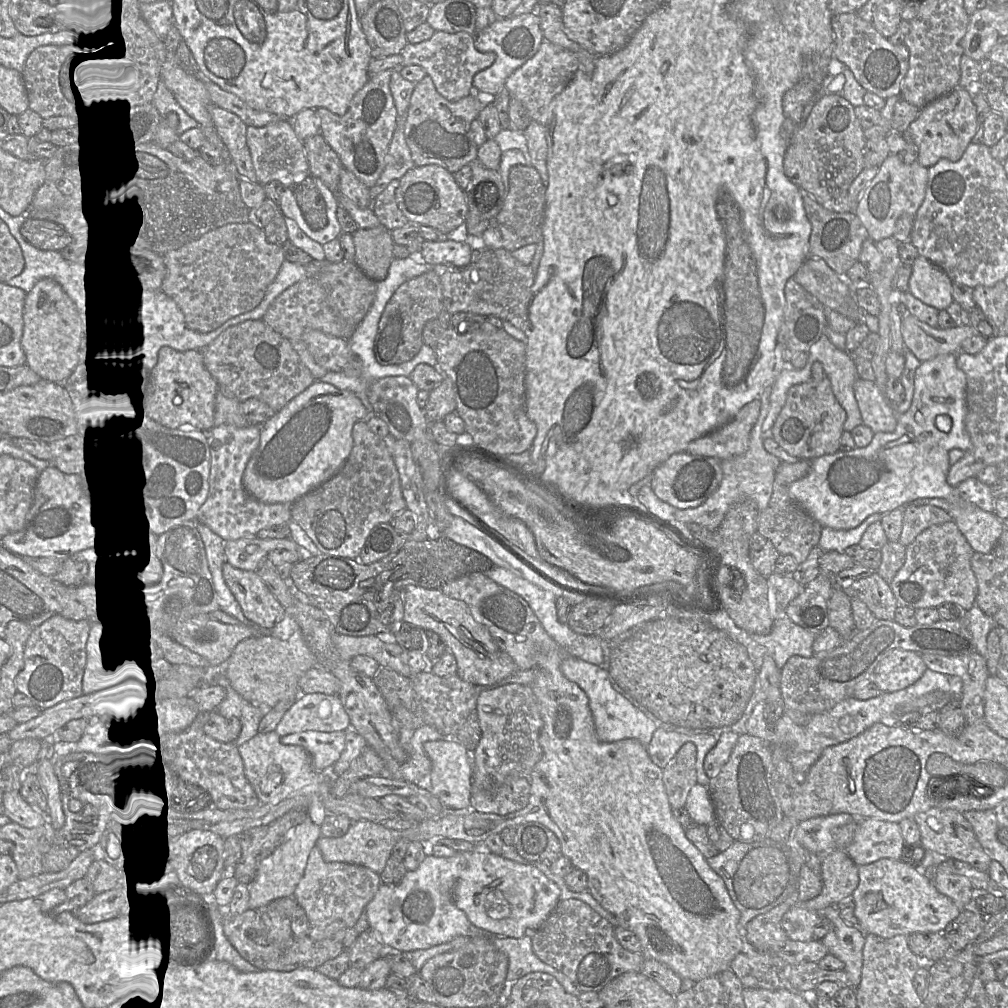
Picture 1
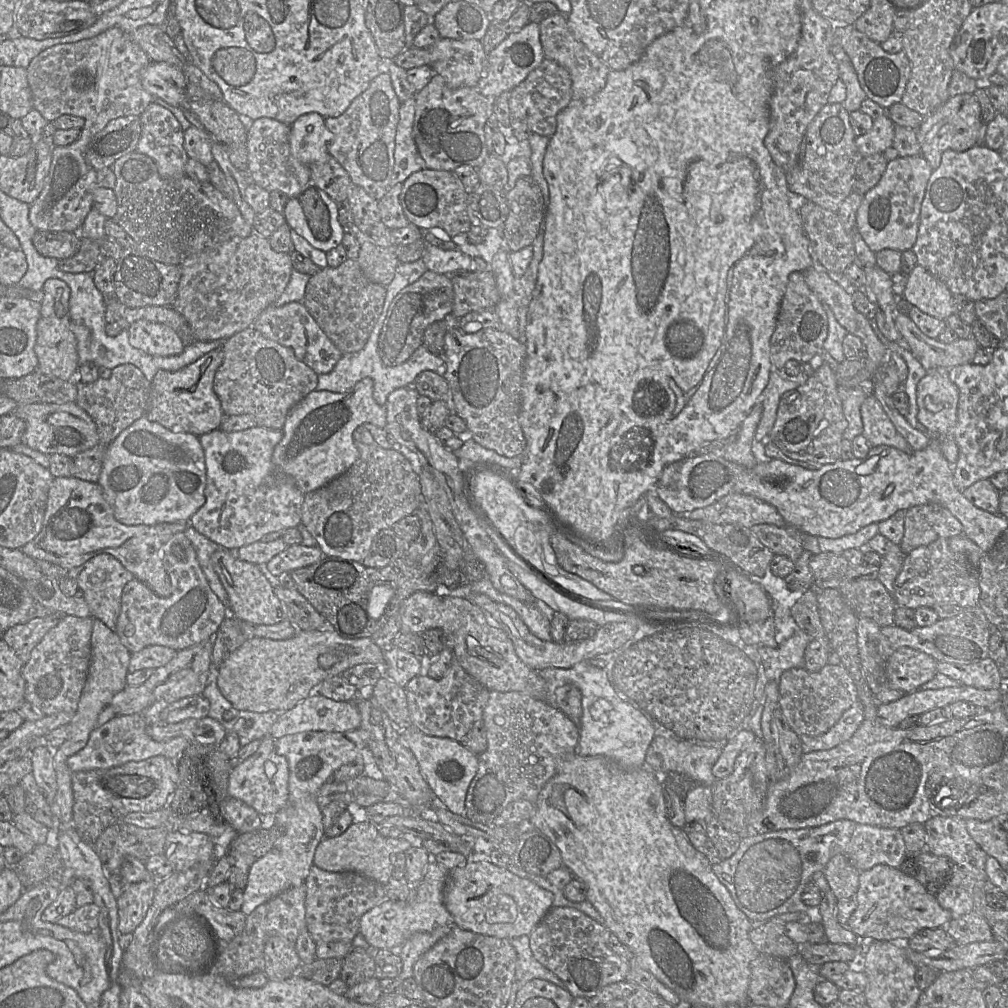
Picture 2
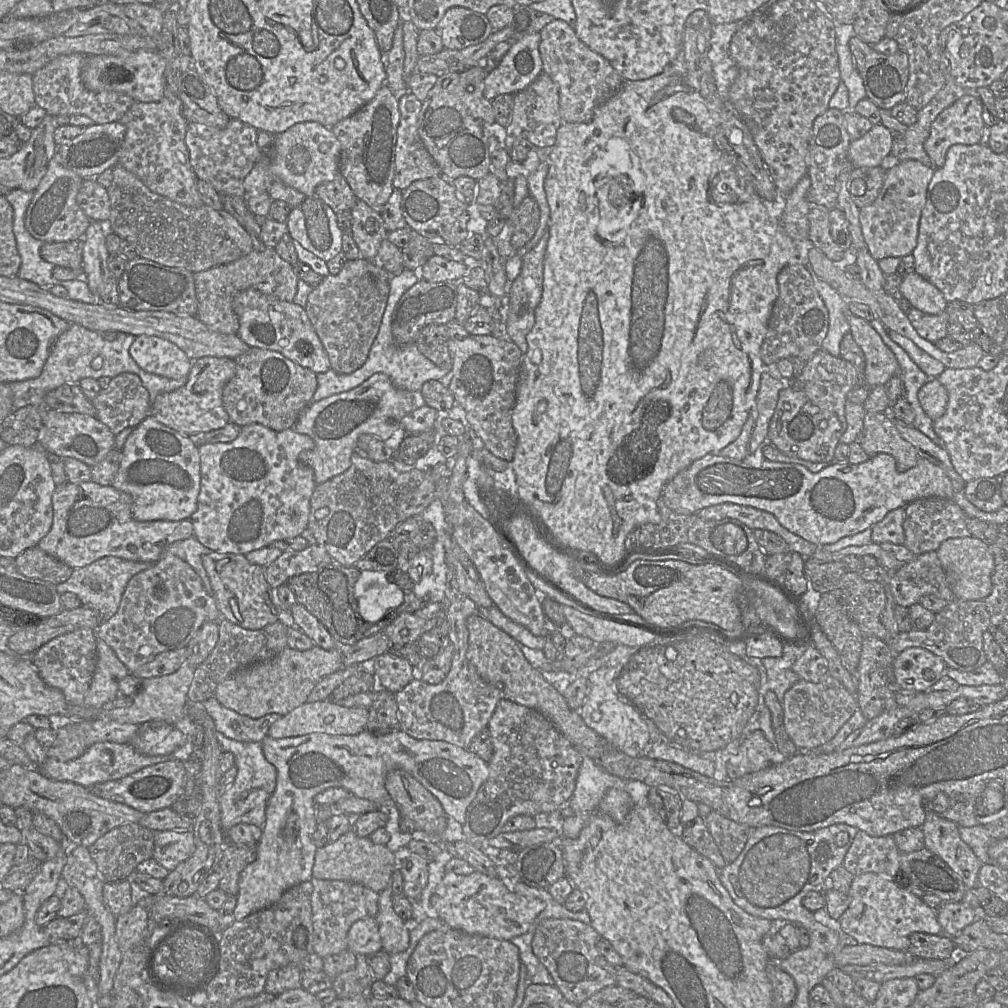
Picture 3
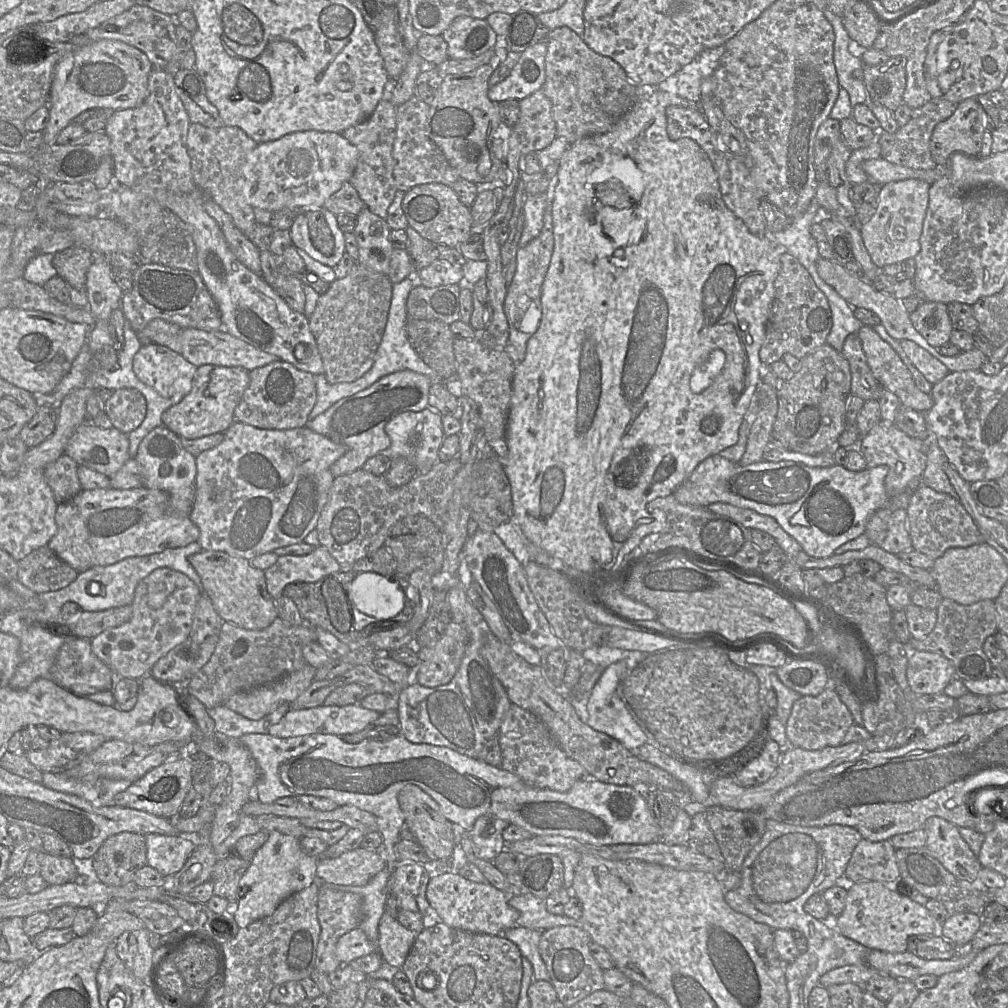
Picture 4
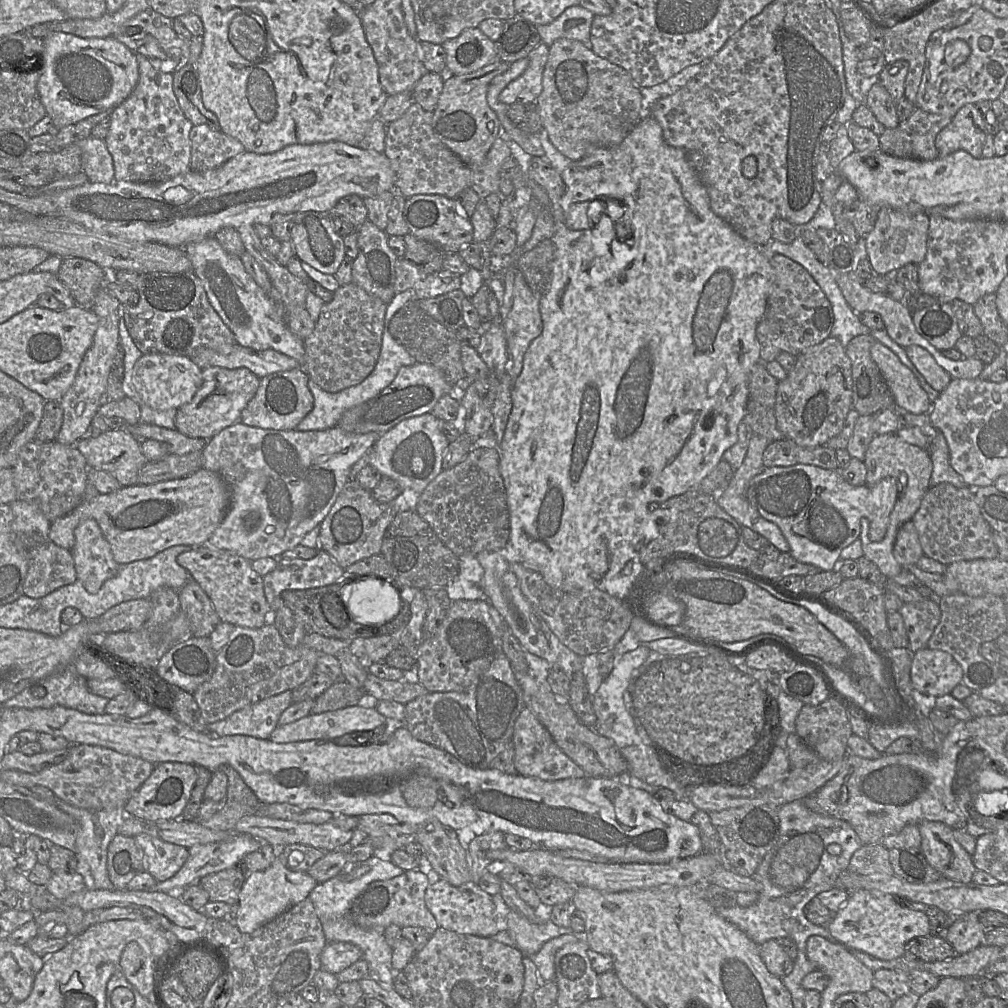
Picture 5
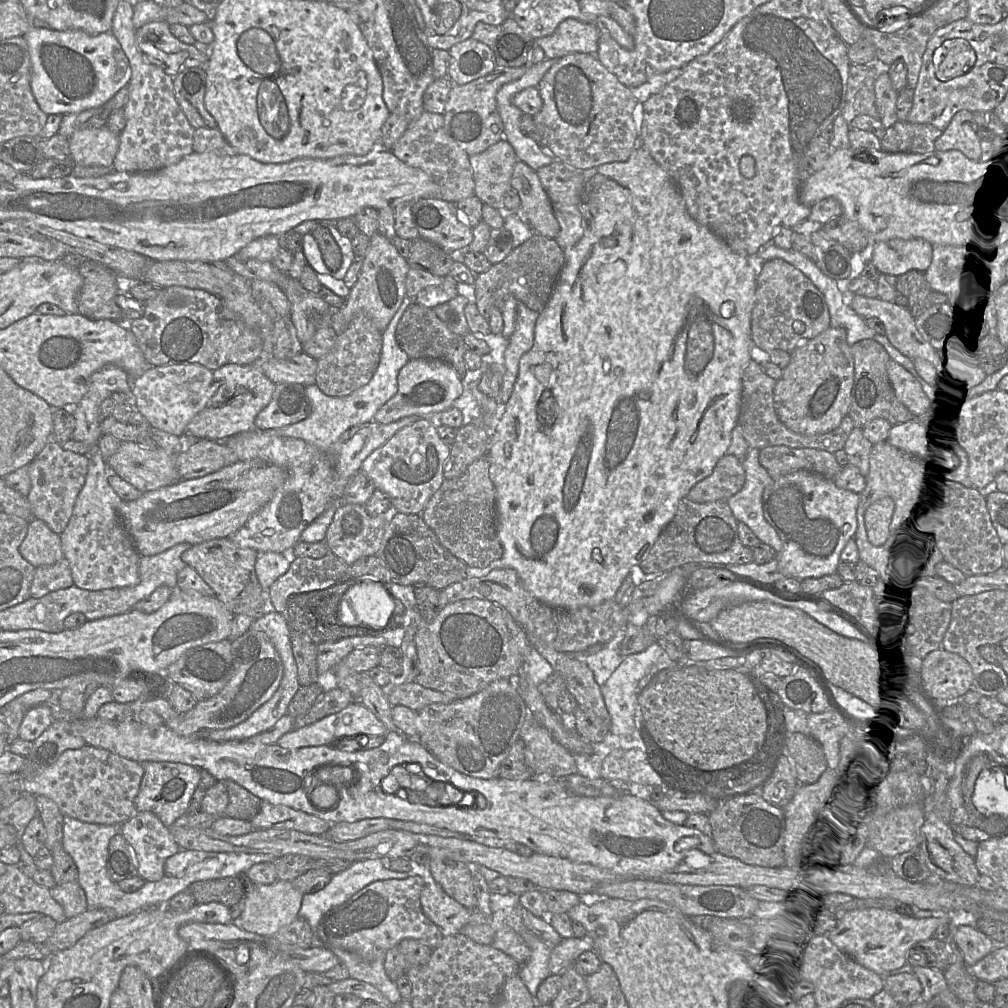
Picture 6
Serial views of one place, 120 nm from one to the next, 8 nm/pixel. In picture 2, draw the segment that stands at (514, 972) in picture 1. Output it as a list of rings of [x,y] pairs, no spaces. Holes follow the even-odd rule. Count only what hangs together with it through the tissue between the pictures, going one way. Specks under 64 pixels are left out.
[[[523,935],[510,940],[510,944],[517,953],[515,980],[524,985],[532,979],[542,979],[551,982],[558,987],[565,987],[564,983],[548,968],[538,962],[530,948],[529,936]]]

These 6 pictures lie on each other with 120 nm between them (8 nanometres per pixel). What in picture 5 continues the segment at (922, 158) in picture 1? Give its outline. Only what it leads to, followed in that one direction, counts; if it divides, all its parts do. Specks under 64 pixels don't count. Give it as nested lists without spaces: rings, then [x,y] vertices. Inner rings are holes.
[[[975,104],[961,107],[951,122],[936,136],[939,156],[947,156],[958,150],[968,152],[974,158],[982,158],[987,130],[981,113]]]

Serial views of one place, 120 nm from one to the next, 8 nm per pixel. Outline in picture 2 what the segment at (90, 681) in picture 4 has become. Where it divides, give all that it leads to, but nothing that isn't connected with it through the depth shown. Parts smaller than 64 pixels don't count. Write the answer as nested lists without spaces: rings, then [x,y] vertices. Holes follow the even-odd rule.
[[[61,616],[57,625],[50,629],[35,646],[29,661],[23,666],[22,676],[25,680],[25,699],[39,707],[45,715],[58,712],[76,713],[91,663],[92,630],[92,617]]]

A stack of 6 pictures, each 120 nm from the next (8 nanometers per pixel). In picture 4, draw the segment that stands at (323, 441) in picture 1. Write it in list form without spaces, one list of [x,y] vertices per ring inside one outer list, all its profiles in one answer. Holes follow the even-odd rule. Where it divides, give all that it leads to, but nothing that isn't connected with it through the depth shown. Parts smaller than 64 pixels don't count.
[[[402,370],[394,372],[380,378],[370,387],[345,398],[340,399],[329,407],[325,412],[321,413],[313,420],[308,421],[305,425],[310,430],[321,434],[336,444],[343,446],[346,451],[330,468],[334,478],[350,474],[363,467],[365,462],[380,454],[383,450],[390,446],[390,438],[385,432],[386,424],[397,415],[404,412],[420,412],[428,407],[429,389],[432,385],[430,379],[422,374],[411,370]]]

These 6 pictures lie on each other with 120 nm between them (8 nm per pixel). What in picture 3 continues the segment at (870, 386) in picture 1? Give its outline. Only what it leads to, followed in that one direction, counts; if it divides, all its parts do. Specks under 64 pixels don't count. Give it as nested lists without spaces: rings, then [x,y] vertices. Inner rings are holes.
[[[865,411],[864,425],[858,441],[870,457],[879,453],[892,455],[899,472],[909,470],[919,460],[916,449],[901,436],[888,412]]]

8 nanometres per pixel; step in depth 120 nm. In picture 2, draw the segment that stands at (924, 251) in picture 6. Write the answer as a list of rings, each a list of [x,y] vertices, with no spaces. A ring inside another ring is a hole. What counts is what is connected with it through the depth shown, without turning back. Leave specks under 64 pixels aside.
[[[899,156],[887,163],[880,181],[862,199],[856,225],[873,252],[883,249],[911,250],[916,242],[922,202],[933,169],[922,156]]]

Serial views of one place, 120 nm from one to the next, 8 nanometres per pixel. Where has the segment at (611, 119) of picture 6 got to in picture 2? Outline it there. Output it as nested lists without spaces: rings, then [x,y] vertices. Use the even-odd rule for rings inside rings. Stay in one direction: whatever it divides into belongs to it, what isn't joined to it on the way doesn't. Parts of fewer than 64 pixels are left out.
[[[561,13],[545,18],[540,24],[540,41],[544,56],[557,62],[570,74],[572,80],[572,99],[583,100],[601,91],[607,81],[610,68],[583,43],[578,41],[567,24],[567,17]]]

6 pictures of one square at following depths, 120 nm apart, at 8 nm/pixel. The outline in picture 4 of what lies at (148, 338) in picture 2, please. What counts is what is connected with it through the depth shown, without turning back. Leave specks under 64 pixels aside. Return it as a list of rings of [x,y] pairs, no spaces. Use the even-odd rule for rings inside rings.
[[[152,342],[142,344],[133,357],[133,371],[162,397],[187,395],[197,367],[170,348]]]

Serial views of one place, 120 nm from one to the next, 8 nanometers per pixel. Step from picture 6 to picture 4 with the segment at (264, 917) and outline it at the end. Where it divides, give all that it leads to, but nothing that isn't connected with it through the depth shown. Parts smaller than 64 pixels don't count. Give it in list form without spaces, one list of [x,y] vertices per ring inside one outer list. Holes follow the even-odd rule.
[[[278,831],[269,832],[267,841],[257,850],[239,882],[238,909],[233,916],[239,928],[271,915],[287,897],[319,881],[317,863],[318,858],[302,851],[300,839]]]

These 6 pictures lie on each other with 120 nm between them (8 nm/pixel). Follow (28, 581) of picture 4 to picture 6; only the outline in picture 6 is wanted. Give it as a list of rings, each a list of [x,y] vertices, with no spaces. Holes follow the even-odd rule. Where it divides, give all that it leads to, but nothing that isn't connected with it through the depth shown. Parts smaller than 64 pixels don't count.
[[[63,557],[52,565],[35,568],[30,586],[30,597],[41,598],[46,594],[74,585],[68,560]]]

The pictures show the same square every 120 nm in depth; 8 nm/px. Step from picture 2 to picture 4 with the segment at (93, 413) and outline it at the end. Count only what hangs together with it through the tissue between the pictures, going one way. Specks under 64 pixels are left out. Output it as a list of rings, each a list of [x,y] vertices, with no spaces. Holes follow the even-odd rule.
[[[132,388],[114,390],[104,402],[104,413],[114,428],[128,434],[142,423],[146,415],[145,397]]]

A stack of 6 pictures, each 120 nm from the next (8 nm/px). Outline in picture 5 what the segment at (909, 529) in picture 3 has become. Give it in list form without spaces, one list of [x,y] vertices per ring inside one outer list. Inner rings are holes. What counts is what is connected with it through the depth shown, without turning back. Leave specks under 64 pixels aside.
[[[947,482],[931,486],[911,521],[924,555],[942,564],[998,557],[993,530],[980,510],[974,488],[956,487]]]

